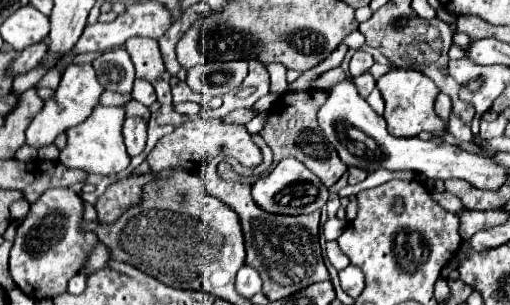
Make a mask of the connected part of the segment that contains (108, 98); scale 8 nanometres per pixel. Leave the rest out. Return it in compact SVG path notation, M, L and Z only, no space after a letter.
M104 91L102 97L100 97L100 105L124 105L128 101L128 95L116 95L116 93L110 93L110 91Z

